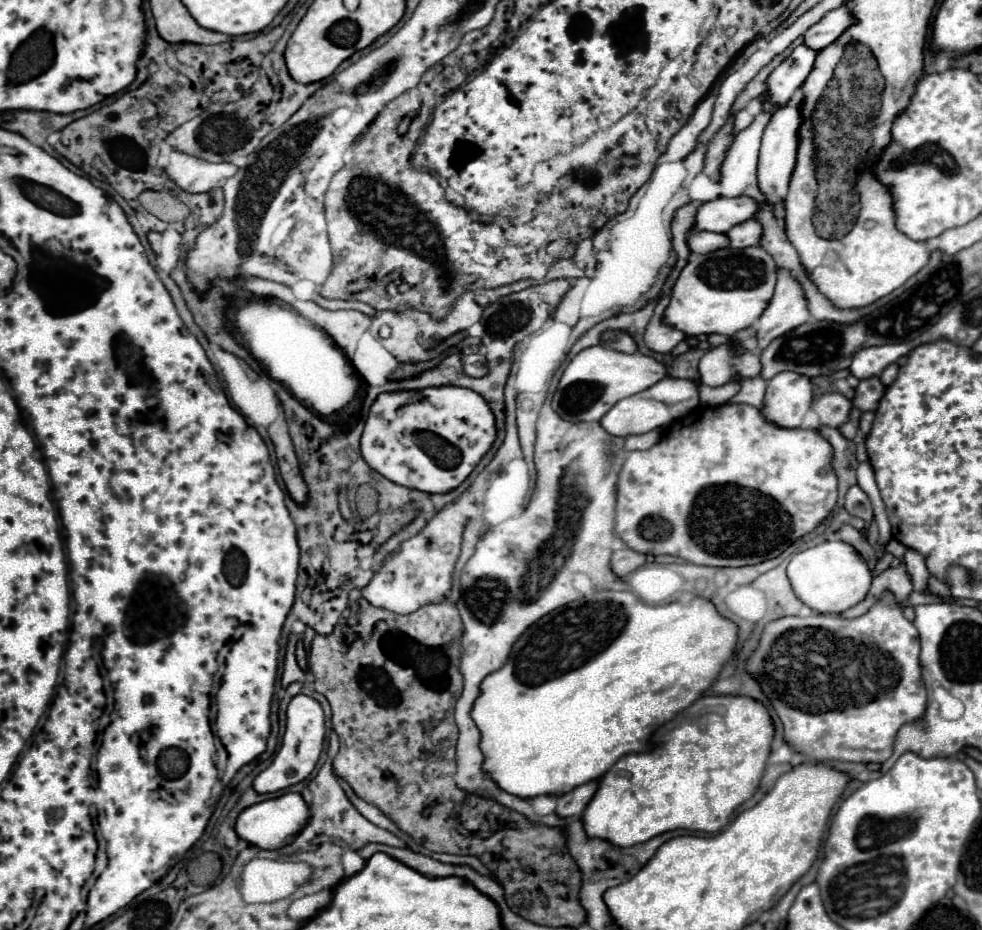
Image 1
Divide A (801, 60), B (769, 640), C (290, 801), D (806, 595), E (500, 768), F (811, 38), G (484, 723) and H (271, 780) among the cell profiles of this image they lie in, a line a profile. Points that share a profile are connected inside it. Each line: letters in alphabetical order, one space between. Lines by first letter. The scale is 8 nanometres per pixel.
A
B
C
D
E G
F
H

